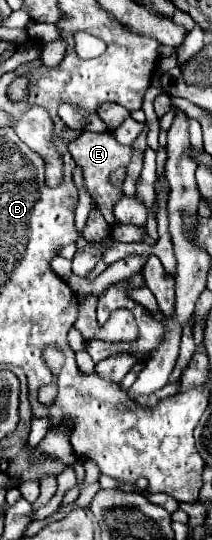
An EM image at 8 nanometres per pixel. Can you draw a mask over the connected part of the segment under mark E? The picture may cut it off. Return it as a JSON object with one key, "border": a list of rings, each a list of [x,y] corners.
{"border":[[[83,131],[75,141],[69,143],[69,151],[71,151],[75,163],[81,167],[83,181],[85,181],[85,189],[91,195],[91,199],[95,201],[97,209],[103,213],[103,217],[113,217],[111,209],[123,197],[123,193],[121,193],[119,187],[113,187],[109,183],[109,175],[115,169],[129,165],[129,161],[131,161],[131,147],[117,143],[111,133],[91,133],[91,131]]]}

